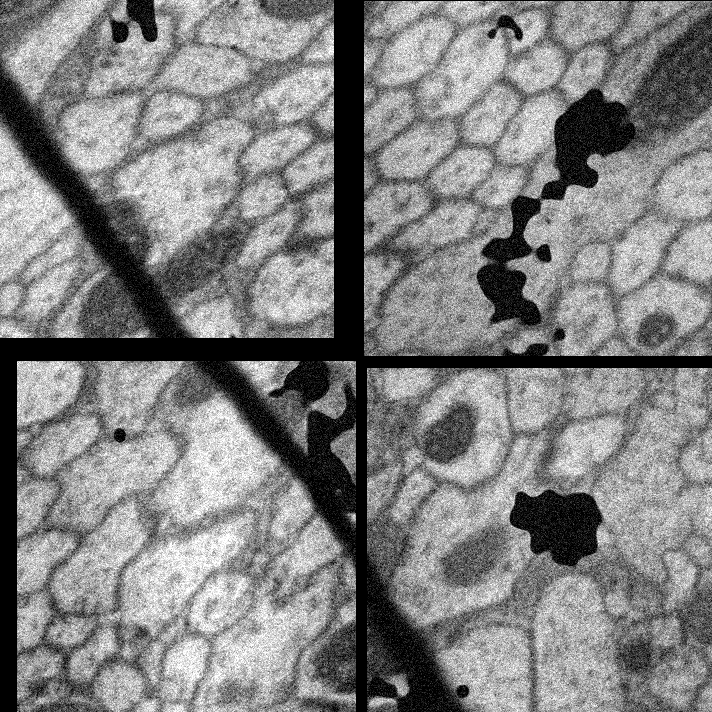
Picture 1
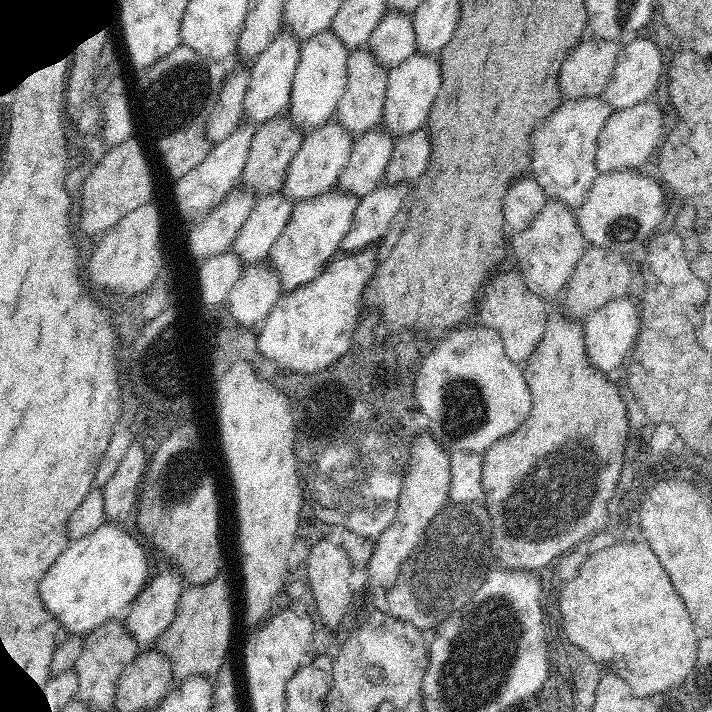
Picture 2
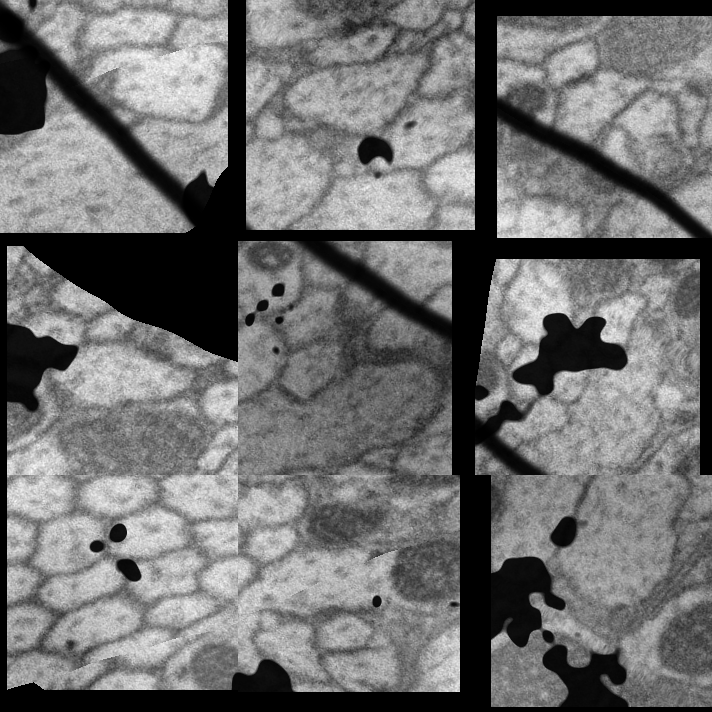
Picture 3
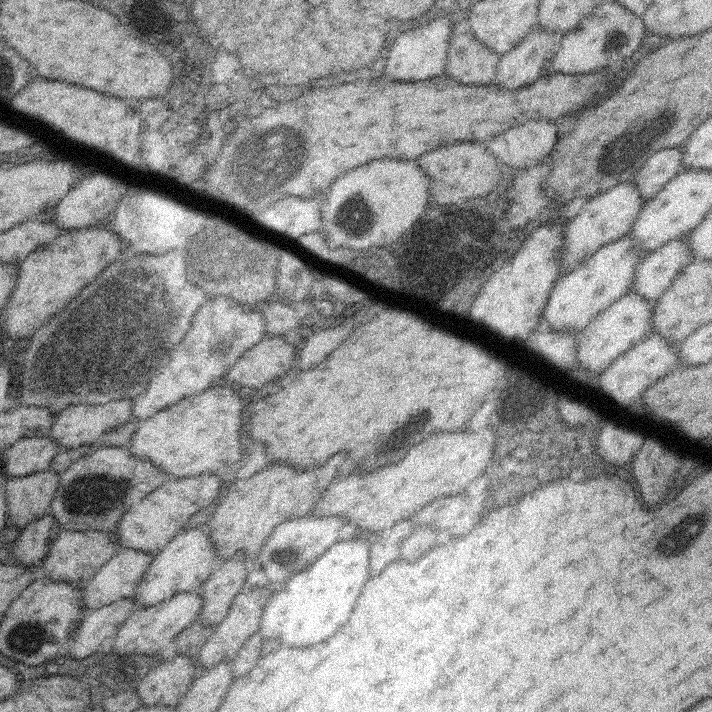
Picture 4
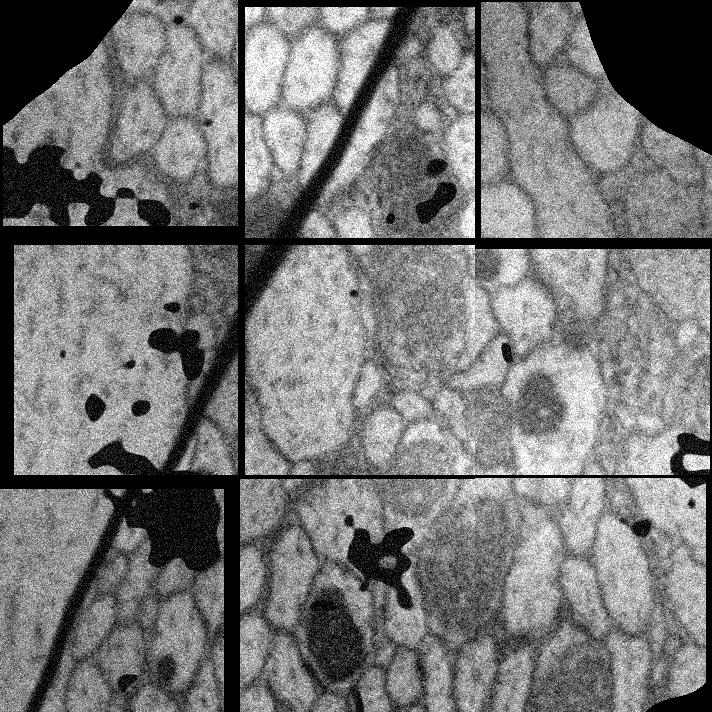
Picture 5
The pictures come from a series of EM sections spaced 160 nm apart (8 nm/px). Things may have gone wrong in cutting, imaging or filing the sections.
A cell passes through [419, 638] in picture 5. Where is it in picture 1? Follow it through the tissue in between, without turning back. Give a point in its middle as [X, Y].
[184, 664]

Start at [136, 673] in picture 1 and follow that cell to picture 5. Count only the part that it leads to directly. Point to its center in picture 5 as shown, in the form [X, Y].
[369, 704]

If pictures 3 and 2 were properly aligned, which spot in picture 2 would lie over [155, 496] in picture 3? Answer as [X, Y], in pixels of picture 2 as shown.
[361, 159]

